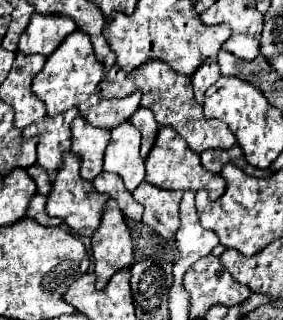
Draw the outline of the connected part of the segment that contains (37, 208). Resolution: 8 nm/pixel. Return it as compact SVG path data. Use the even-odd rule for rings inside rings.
M35 194L33 200L31 200L31 204L29 204L29 208L27 208L27 216L33 218L33 220L37 220L37 222L43 224L43 226L61 226L61 224L63 224L61 218L51 218L51 216L47 216L47 212L45 212L45 202L47 202L47 196Z

